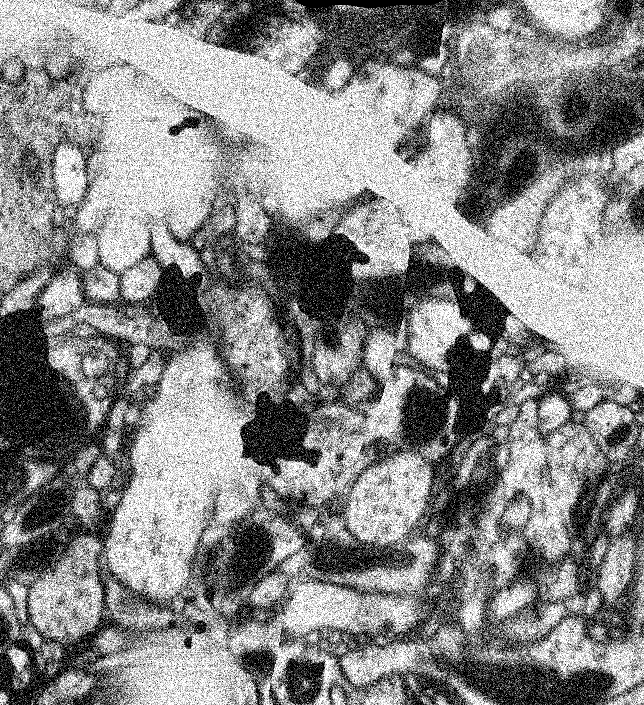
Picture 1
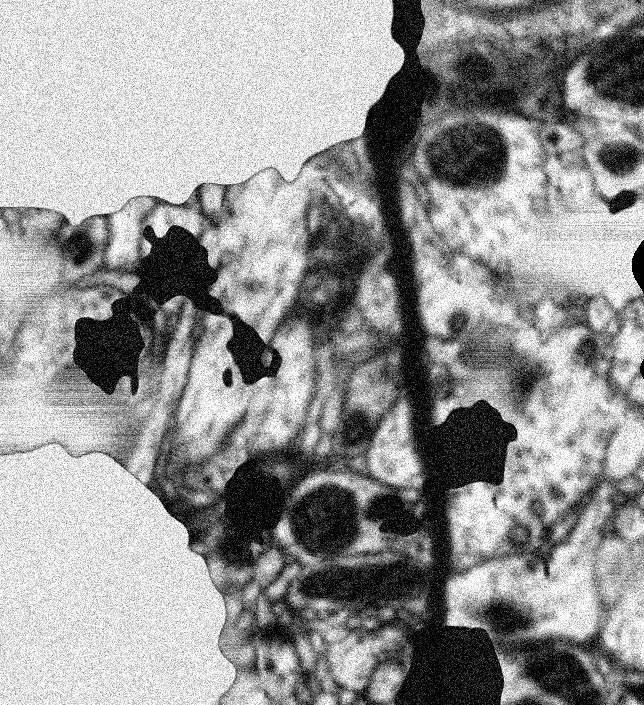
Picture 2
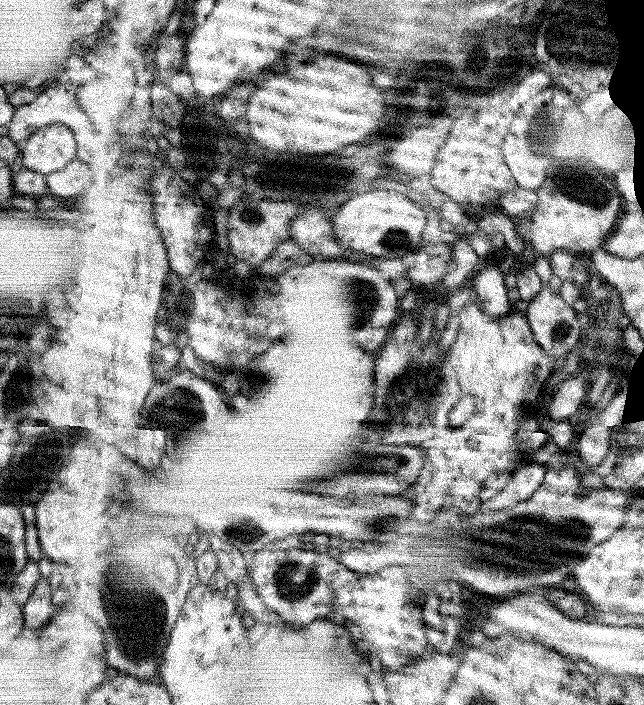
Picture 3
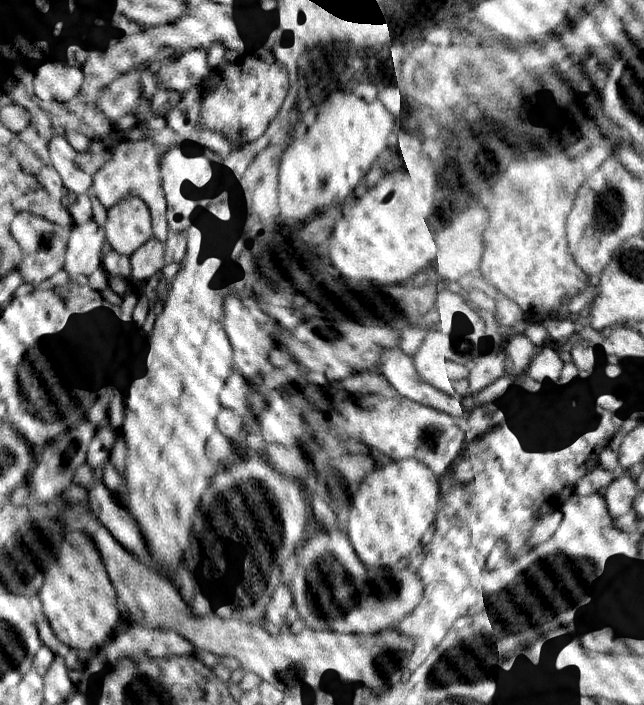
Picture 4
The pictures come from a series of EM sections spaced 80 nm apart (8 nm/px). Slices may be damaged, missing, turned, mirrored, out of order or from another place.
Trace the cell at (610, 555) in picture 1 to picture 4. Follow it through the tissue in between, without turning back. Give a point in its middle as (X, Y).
(621, 496)

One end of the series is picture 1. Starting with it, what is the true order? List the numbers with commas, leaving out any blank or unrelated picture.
1, 3, 4, 2

